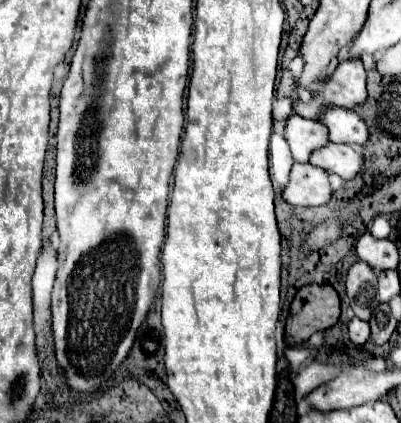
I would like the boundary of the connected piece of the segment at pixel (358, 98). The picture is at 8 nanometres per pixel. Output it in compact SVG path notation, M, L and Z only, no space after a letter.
M344 60L336 70L336 78L324 82L322 96L314 96L310 102L298 102L296 108L300 116L320 120L326 108L348 108L354 110L364 104L366 92L366 72L360 60Z

